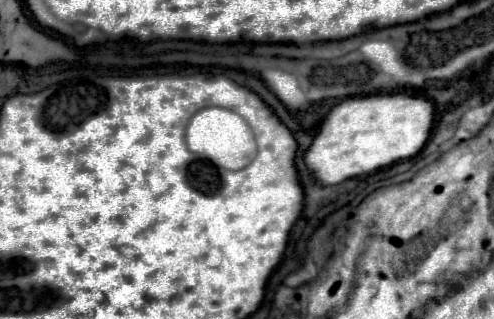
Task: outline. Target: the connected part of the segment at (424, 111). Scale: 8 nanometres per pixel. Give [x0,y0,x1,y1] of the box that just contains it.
[303,93,433,185]

